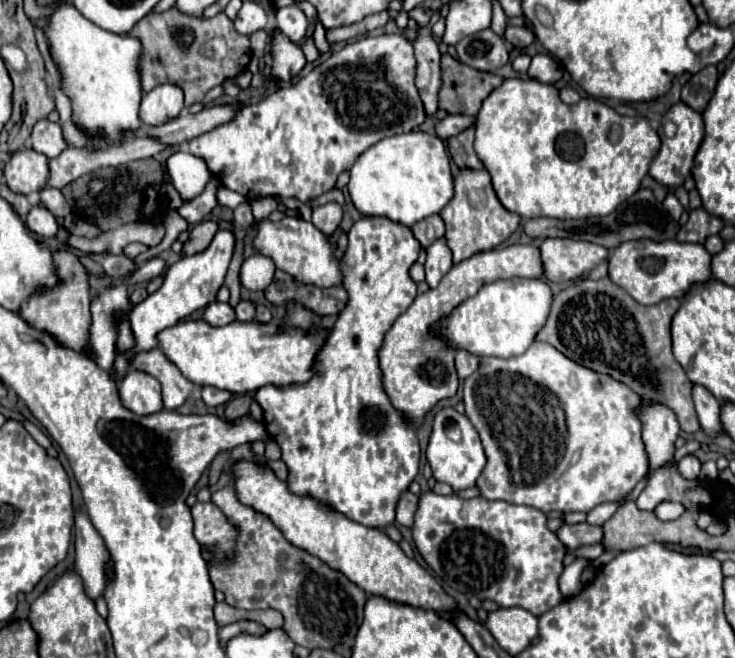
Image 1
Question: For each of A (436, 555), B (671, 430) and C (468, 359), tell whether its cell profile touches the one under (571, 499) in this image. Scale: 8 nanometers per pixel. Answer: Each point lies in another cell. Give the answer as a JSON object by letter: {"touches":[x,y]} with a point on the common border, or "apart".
{"A":{"touches":[514,504]},"B":{"touches":[641,437]},"C":{"touches":[475,370]}}

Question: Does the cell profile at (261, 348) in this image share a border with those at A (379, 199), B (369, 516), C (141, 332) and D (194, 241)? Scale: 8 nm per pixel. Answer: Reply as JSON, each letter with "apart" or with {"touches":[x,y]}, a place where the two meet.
{"A":"apart","B":{"touches":[305,380]},"C":{"touches":[165,328]},"D":"apart"}

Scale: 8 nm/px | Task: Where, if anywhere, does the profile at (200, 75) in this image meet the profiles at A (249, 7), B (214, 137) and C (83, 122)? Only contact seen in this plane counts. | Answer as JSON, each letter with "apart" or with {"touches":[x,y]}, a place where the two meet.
{"A":{"touches":[235,28]},"B":"apart","C":{"touches":[140,59]}}

